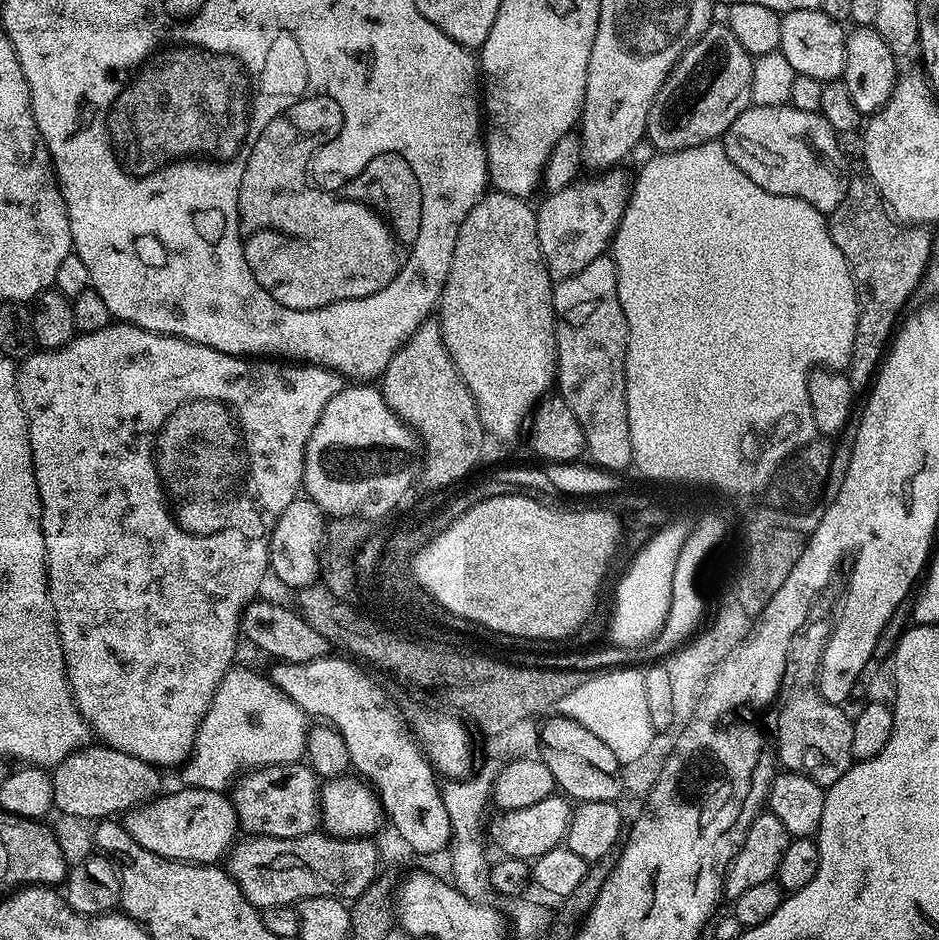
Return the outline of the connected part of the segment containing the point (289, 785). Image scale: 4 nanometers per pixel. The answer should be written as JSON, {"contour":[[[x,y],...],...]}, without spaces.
{"contour":[[[307,763],[275,764],[243,775],[231,789],[230,799],[236,807],[236,821],[245,833],[292,839],[310,835],[321,827],[321,787],[321,781]]]}

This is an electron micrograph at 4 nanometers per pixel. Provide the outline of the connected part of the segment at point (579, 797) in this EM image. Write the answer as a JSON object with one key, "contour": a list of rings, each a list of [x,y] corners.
{"contour":[[[561,716],[553,718],[542,728],[542,759],[548,765],[550,774],[554,774],[557,789],[576,802],[619,801],[619,796],[625,795],[626,789],[622,779],[622,765],[614,750],[610,750],[610,746],[606,746],[606,742],[600,738],[594,738],[586,726]]]}

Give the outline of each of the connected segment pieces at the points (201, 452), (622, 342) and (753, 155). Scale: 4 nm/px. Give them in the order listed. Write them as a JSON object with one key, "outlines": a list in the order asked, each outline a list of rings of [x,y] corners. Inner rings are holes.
{"outlines":[[[[113,322],[107,324],[102,330],[94,332],[81,332],[73,336],[65,348],[55,350],[37,350],[32,355],[19,361],[16,374],[16,385],[20,401],[24,407],[24,416],[28,420],[28,441],[32,451],[32,465],[38,482],[38,494],[42,505],[42,534],[44,535],[44,554],[48,557],[48,593],[52,609],[56,615],[56,629],[62,642],[64,661],[68,667],[68,687],[72,689],[72,698],[76,701],[76,709],[82,714],[89,729],[101,736],[103,743],[114,750],[122,750],[134,758],[142,758],[142,762],[156,765],[157,769],[165,770],[171,764],[181,765],[189,759],[192,747],[196,741],[196,735],[200,729],[200,723],[204,720],[206,710],[218,690],[218,686],[224,681],[224,675],[229,668],[233,667],[236,656],[236,636],[241,635],[240,615],[245,606],[257,599],[260,583],[264,580],[264,572],[269,571],[268,562],[268,538],[272,535],[272,527],[278,522],[282,510],[290,506],[301,495],[304,483],[304,455],[310,434],[322,418],[322,410],[326,410],[326,402],[334,398],[342,387],[340,372],[331,368],[322,368],[318,364],[305,364],[303,362],[277,362],[272,358],[241,358],[231,356],[225,352],[214,350],[210,346],[196,344],[193,340],[184,340],[181,336],[164,336],[161,332],[151,332],[145,328],[139,328],[133,324]]],[[[611,255],[594,258],[594,262],[590,262],[590,266],[582,266],[578,274],[559,281],[552,289],[552,305],[556,315],[555,383],[558,385],[558,394],[564,399],[566,406],[570,406],[582,430],[587,459],[598,468],[620,474],[624,467],[632,464],[624,369],[628,327],[622,314],[622,302],[618,302],[618,274]]],[[[787,103],[782,106],[758,106],[752,104],[745,112],[738,114],[734,122],[724,131],[722,143],[730,162],[754,182],[754,186],[762,186],[762,190],[770,190],[770,194],[798,198],[822,213],[830,214],[846,198],[846,190],[850,173],[848,160],[840,149],[838,134],[824,121],[819,112],[794,110]]]]}

